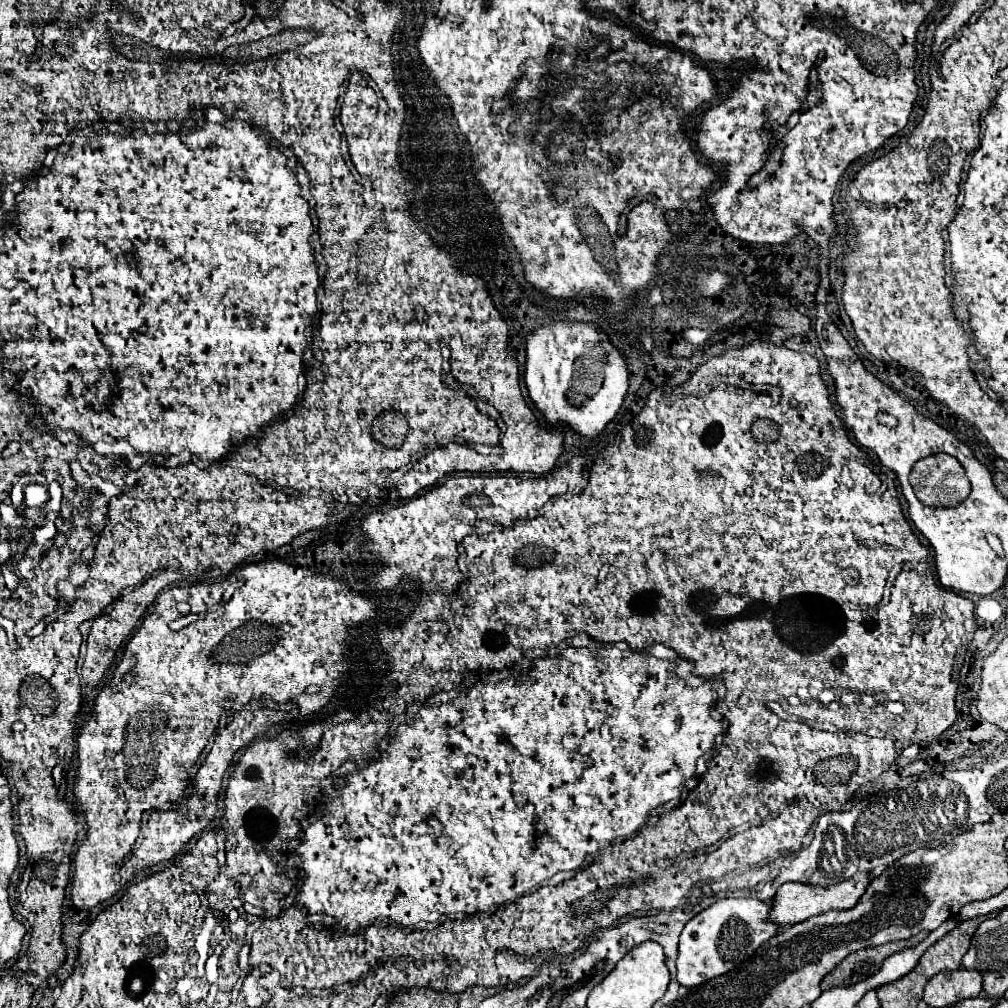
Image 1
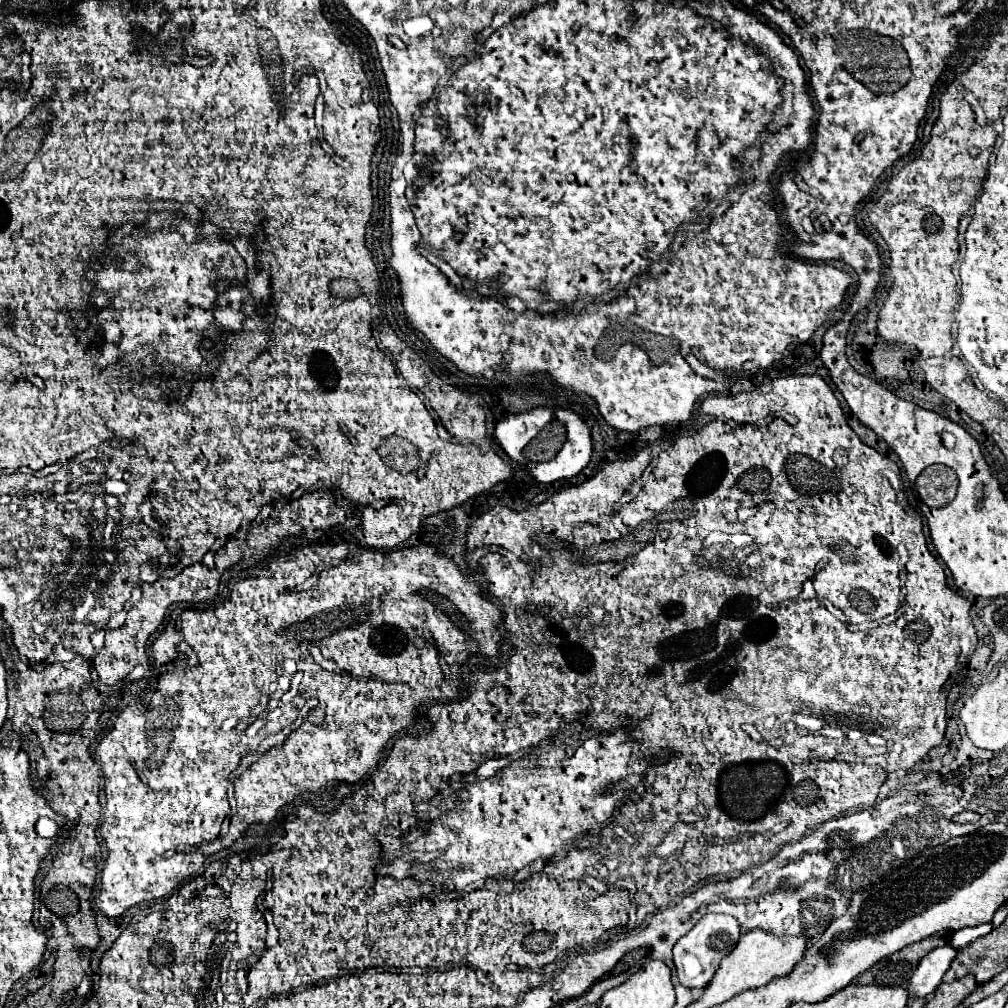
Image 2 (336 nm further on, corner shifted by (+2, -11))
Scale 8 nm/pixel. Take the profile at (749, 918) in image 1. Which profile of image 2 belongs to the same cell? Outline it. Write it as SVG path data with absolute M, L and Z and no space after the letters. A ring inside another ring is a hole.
M704 915L694 929L674 945L674 965L684 987L706 987L716 973L722 957L732 953L740 939L740 925L732 915Z

